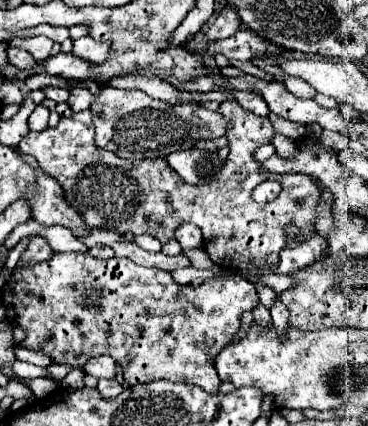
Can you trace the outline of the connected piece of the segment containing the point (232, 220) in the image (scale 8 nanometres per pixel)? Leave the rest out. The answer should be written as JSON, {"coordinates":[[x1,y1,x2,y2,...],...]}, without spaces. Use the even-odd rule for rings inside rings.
{"coordinates":[[226,100,218,108,220,114,224,114,232,126,228,130,228,144,230,154,226,158,226,164,222,166,222,172,218,180,210,180,210,184,192,186,180,180,180,176,168,166,164,158,156,160,136,160,128,162,118,158,116,154,108,150,100,150,94,142,94,126,92,126,92,112,82,110,70,118,60,118,56,128,46,128,42,132,28,132,22,142,18,144,20,154,30,154,36,158,38,166,58,180,62,186,66,202,84,218,84,222,90,228,104,228,104,226,116,226,120,234,150,234,156,236,162,244,174,238,174,230,178,230,180,224,192,222,202,230,204,236,204,250,212,258,212,262,224,270,246,270,246,268,258,268,258,266,276,266,280,250,286,246,286,228,296,226,304,238,310,238,316,230,318,220,318,202,320,202,320,190,306,174,266,174,260,172,260,164,252,158,254,150,262,144,268,144,274,136,274,128,268,118,260,118,248,110,244,110,236,100],[266,180,278,180,282,184,282,192,276,196,276,200,258,204,252,200,252,190,256,184]]}

